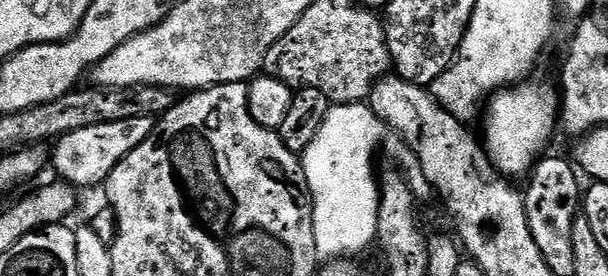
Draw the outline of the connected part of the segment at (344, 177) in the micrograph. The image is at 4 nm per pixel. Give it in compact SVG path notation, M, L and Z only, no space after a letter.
M366 103L337 104L329 114L325 114L325 122L321 122L317 138L313 138L301 154L303 173L311 191L313 230L323 238L330 232L340 236L340 257L352 255L351 239L363 244L367 240L367 232L369 236L375 231L379 220L375 151L382 146L386 136L389 136L388 127Z

